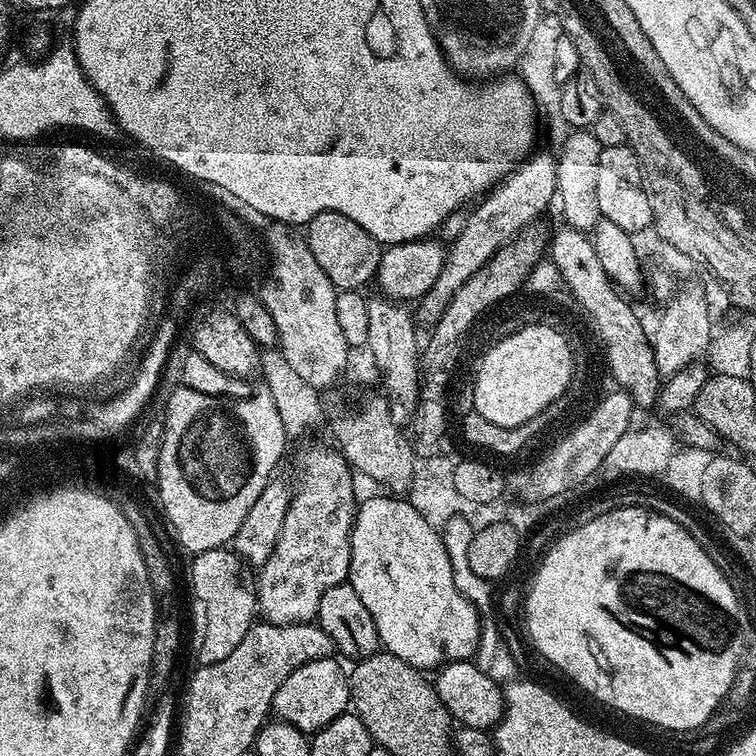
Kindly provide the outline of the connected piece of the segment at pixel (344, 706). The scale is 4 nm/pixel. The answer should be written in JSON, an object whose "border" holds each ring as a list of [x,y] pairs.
{"border":[[[336,658],[327,660],[311,660],[286,678],[282,686],[278,686],[278,694],[272,699],[272,712],[275,719],[285,720],[299,732],[315,734],[321,732],[334,718],[349,711],[352,690],[348,686],[349,673],[339,664]]]}

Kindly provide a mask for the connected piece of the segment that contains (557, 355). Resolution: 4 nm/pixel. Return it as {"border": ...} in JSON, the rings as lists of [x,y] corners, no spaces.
{"border":[[[535,328],[505,340],[484,361],[480,381],[470,389],[471,407],[494,426],[518,428],[544,416],[555,405],[553,399],[566,390],[568,349],[560,336],[548,328]]]}

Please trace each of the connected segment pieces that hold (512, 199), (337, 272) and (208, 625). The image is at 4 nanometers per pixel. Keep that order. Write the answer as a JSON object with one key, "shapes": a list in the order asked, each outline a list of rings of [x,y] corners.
{"shapes":[[[[538,152],[529,155],[523,164],[517,164],[515,172],[505,176],[468,212],[468,220],[457,231],[460,233],[453,238],[452,245],[450,243],[447,245],[442,274],[438,274],[438,282],[434,282],[426,298],[415,305],[414,316],[421,325],[435,324],[436,319],[446,310],[446,306],[450,306],[450,298],[454,298],[454,294],[458,294],[458,290],[462,290],[462,286],[470,282],[474,274],[478,274],[478,270],[487,266],[489,258],[499,248],[510,243],[526,226],[537,223],[541,219],[540,215],[551,204],[553,207],[558,196],[556,156],[553,153]]],[[[320,212],[306,225],[306,239],[314,262],[326,270],[326,278],[341,292],[355,292],[363,289],[363,284],[373,283],[382,245],[370,233],[362,230],[354,218],[346,218],[341,212]]],[[[231,547],[215,548],[205,552],[195,553],[191,557],[192,569],[188,572],[188,588],[192,591],[192,624],[190,620],[190,644],[192,640],[192,652],[196,655],[196,664],[203,666],[222,662],[237,647],[242,638],[252,629],[254,621],[258,616],[258,605],[255,591],[248,588],[240,581],[240,568],[242,561]]]]}

